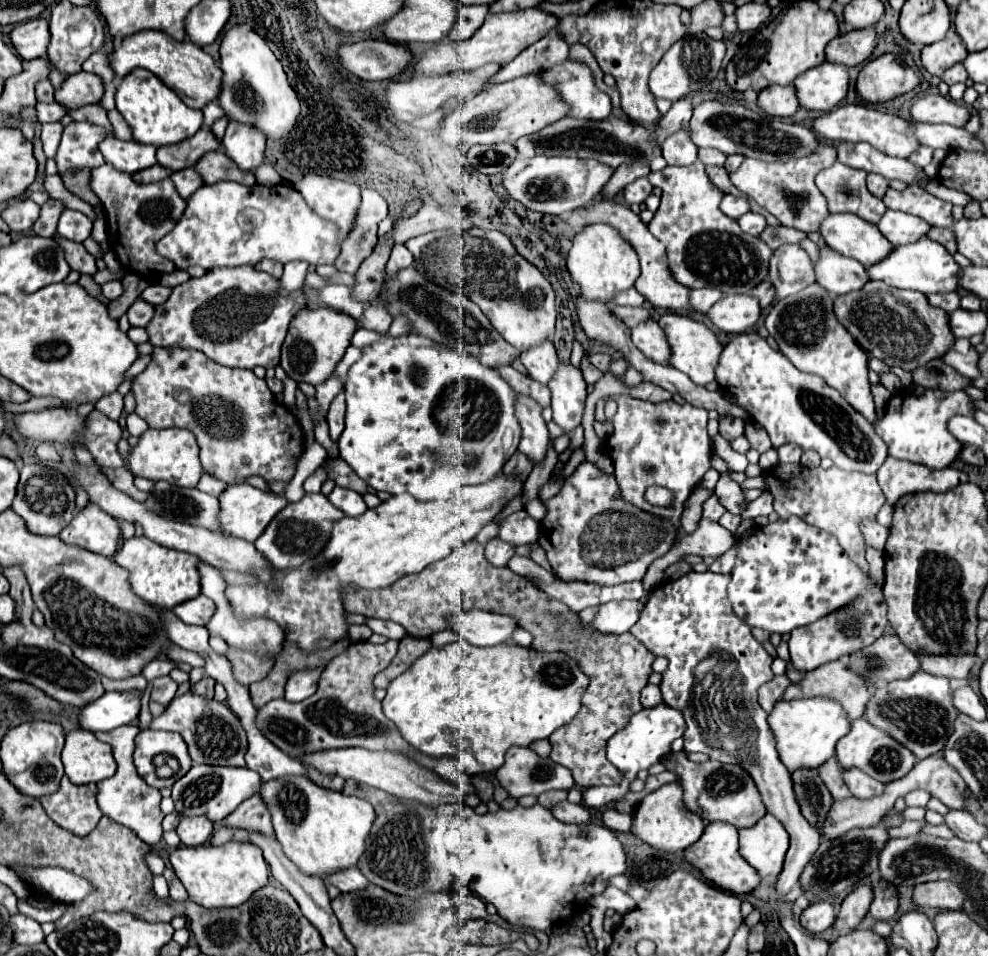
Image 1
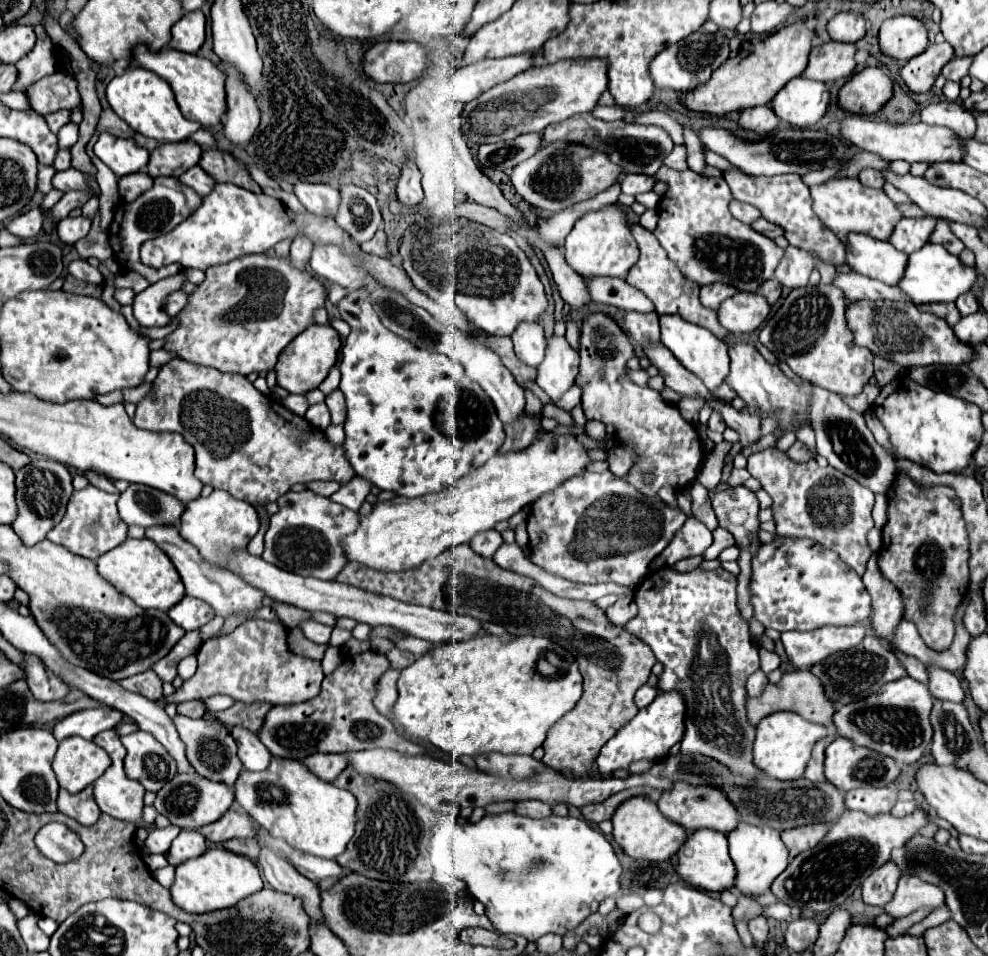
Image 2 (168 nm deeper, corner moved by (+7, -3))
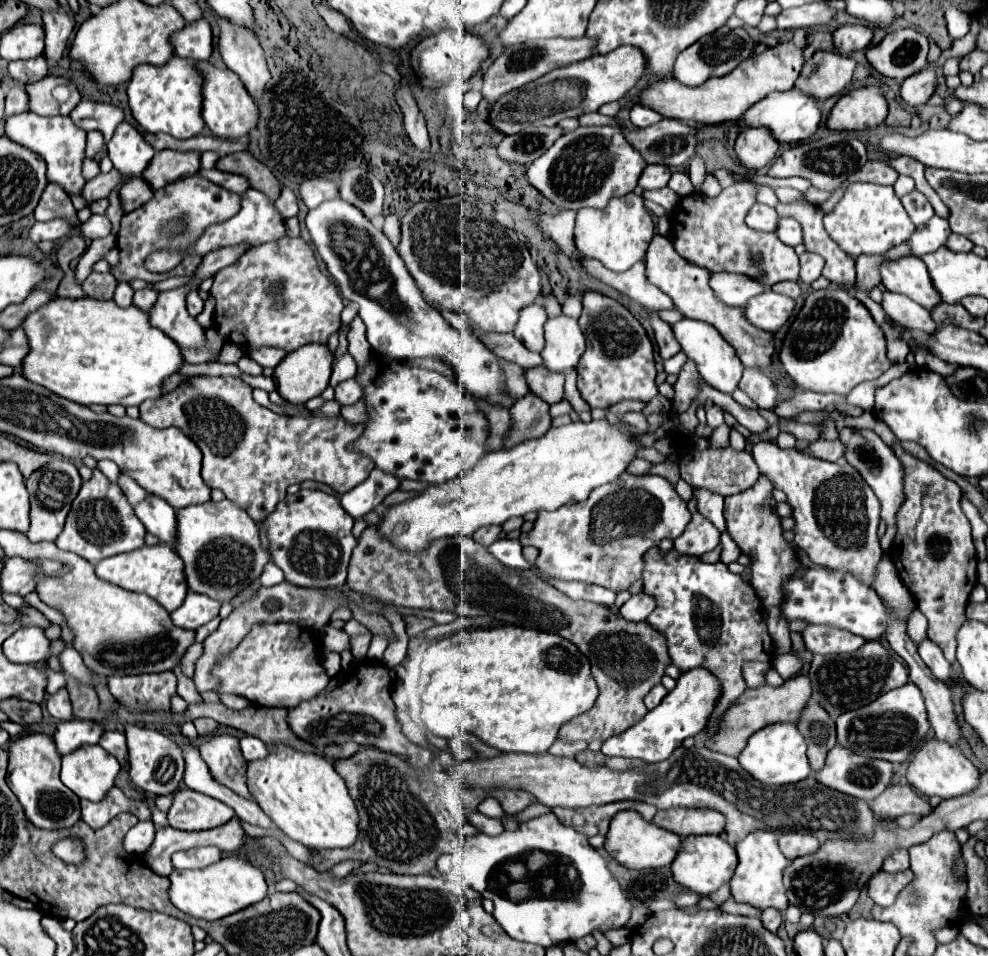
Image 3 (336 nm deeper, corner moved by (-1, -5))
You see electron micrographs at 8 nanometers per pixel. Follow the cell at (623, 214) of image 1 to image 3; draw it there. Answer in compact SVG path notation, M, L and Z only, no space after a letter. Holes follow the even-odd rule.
M654 234L650 248L646 252L646 278L650 284L658 286L664 294L668 294L674 302L674 308L680 310L680 314L684 318L692 318L692 320L702 320L712 324L724 340L728 340L728 344L732 344L736 348L736 354L740 358L740 362L750 368L760 368L764 370L764 366L770 364L770 356L774 352L774 342L772 342L772 334L770 332L760 332L760 328L752 328L752 324L748 324L744 320L744 310L742 308L728 308L726 304L720 304L720 300L716 300L712 288L708 286L710 280L710 270L708 268L700 268L696 264L690 264L688 260L684 260L672 246L672 242L666 236Z

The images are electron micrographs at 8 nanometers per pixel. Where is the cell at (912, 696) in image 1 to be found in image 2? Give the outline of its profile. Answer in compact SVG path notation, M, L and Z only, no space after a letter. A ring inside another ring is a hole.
M906 676L884 684L876 694L860 702L842 706L836 710L832 720L838 736L848 738L852 744L890 756L898 764L914 764L924 756L932 742L932 726L928 720L932 702L934 698L928 692L928 686Z

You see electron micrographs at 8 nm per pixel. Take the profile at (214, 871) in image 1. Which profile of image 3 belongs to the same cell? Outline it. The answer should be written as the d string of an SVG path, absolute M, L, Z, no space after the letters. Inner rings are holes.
M228 856L218 860L212 866L206 866L202 870L174 870L170 874L170 900L172 904L202 920L218 920L224 916L230 916L246 906L252 906L260 902L266 896L266 880L260 868L252 866L248 860Z

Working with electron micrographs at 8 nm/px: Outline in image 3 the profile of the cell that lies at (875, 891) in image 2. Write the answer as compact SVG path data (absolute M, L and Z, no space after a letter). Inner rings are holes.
M908 850L904 852L894 852L892 856L888 856L888 860L884 860L884 872L886 874L898 874L904 872L908 868Z

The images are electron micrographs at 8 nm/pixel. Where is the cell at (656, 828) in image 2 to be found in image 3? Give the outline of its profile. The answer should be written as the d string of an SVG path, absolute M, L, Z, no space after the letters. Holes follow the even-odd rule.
M624 810L618 812L612 818L610 830L606 834L606 842L604 848L610 852L612 858L616 858L622 866L632 868L632 870L644 870L644 868L662 868L662 866L670 866L672 860L676 858L678 850L680 850L682 838L670 830L664 830L652 822L646 822L640 812L636 810Z

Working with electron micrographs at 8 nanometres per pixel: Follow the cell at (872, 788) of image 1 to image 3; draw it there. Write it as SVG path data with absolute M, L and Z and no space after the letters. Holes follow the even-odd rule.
M896 784L896 786L888 786L880 796L876 796L870 802L870 810L876 816L884 816L884 818L892 816L892 818L896 818L896 816L902 816L906 812L926 816L932 808L928 804L928 800L918 796L912 786Z

